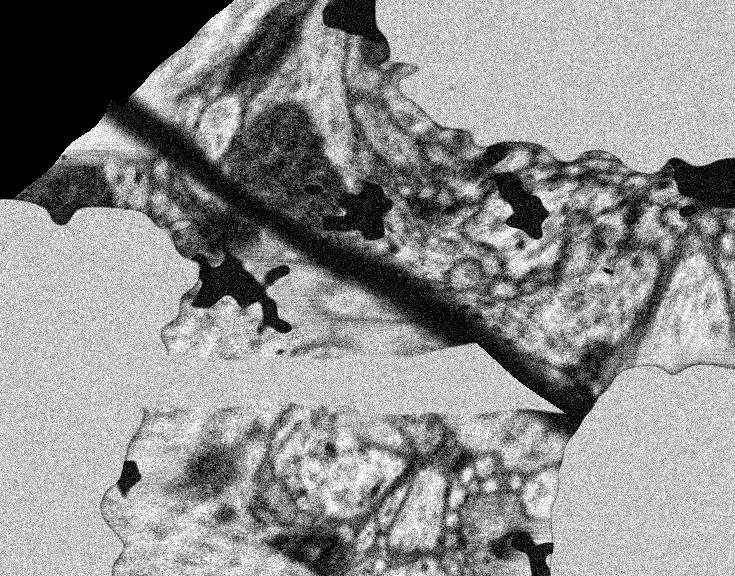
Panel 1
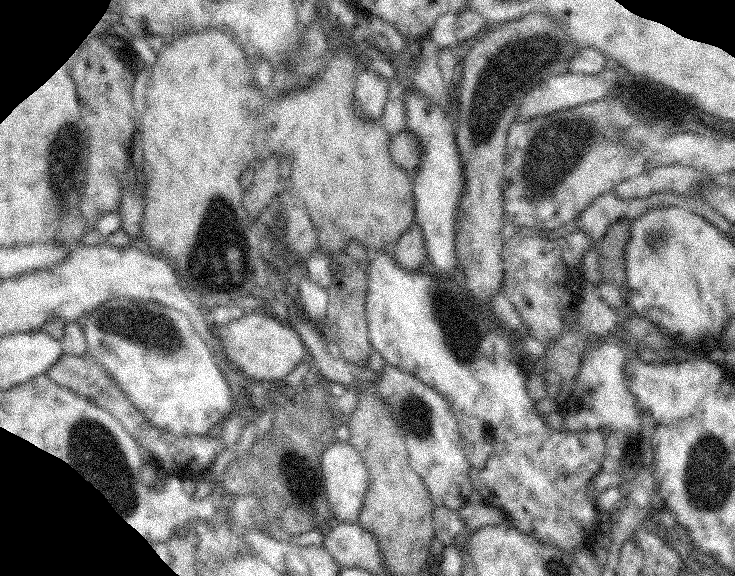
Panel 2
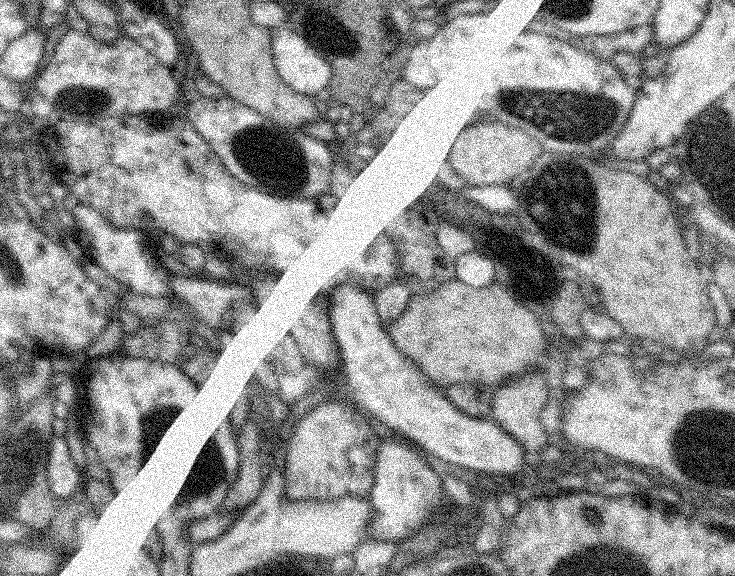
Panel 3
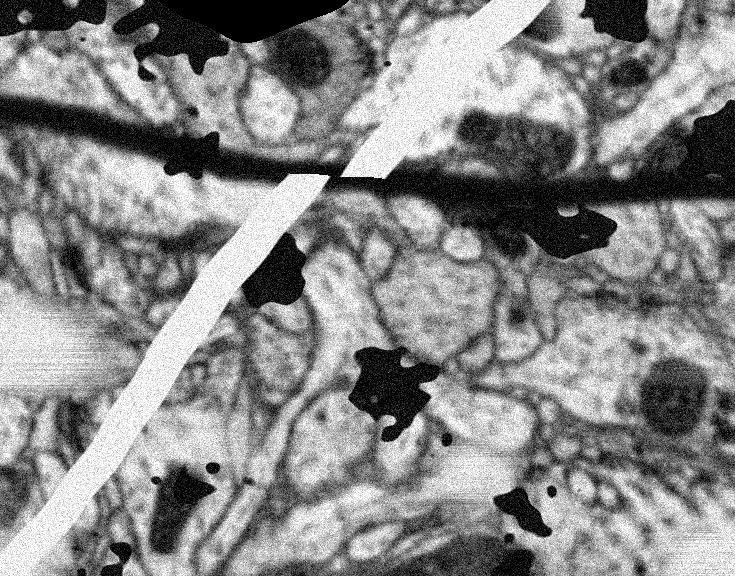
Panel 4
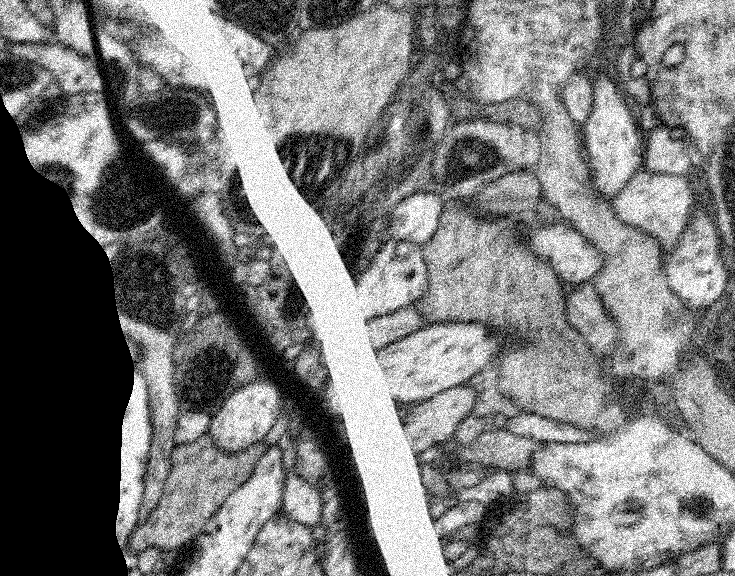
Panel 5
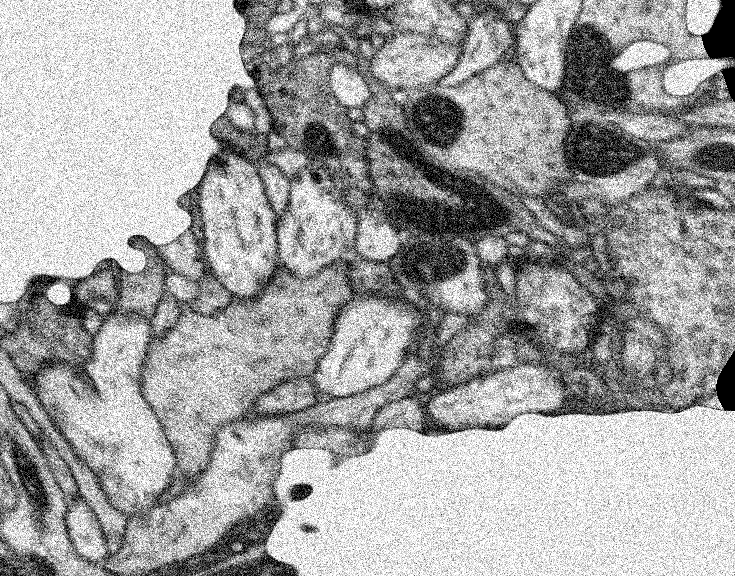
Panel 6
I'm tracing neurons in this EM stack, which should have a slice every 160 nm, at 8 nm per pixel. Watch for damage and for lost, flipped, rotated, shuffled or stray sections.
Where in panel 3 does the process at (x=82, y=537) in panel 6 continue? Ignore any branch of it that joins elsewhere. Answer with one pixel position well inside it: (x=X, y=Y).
(x=135, y=569)

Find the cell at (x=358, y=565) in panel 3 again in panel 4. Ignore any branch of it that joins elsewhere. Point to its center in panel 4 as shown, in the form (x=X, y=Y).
(x=373, y=542)

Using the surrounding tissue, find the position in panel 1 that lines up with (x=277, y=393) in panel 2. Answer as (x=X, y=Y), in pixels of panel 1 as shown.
(x=453, y=537)

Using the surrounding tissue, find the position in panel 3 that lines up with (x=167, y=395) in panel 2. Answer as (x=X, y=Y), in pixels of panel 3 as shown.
(x=529, y=69)

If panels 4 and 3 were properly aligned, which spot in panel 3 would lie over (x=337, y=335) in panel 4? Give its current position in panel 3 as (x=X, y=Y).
(x=342, y=350)

